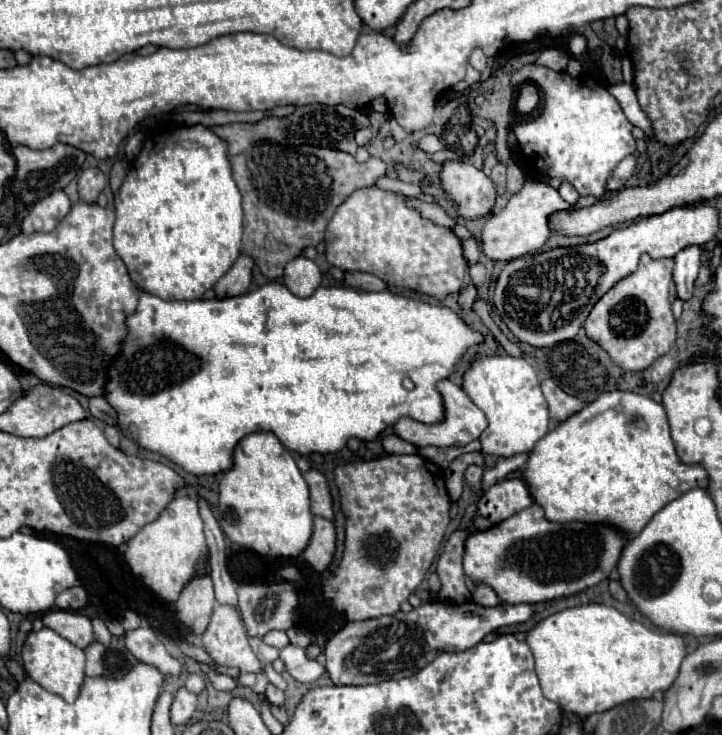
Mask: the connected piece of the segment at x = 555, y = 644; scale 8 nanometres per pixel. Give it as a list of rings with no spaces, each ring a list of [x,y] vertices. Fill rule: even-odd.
[[[601,603],[577,605],[557,611],[541,619],[533,629],[529,629],[525,641],[533,651],[535,673],[541,681],[541,689],[545,697],[559,703],[563,711],[571,711],[581,719],[593,713],[607,711],[631,699],[647,699],[653,697],[657,691],[661,693],[667,691],[675,681],[679,665],[685,657],[681,635],[651,631],[643,623],[627,619],[615,607]]]

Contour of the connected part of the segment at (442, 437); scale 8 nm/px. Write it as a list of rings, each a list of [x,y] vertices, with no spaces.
[[[449,379],[439,381],[437,383],[437,391],[441,393],[443,399],[443,407],[445,407],[445,419],[441,423],[433,423],[433,425],[425,425],[419,421],[413,421],[411,417],[401,417],[395,425],[393,425],[393,433],[397,433],[401,439],[417,445],[417,447],[427,447],[427,445],[435,445],[435,447],[463,447],[471,441],[475,441],[483,429],[487,427],[487,419],[485,413],[465,395],[465,391],[451,383]]]

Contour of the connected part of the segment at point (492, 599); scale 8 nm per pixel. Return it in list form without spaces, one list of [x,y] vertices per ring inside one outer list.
[[[477,585],[477,591],[473,593],[473,601],[477,605],[483,605],[483,607],[495,607],[499,603],[499,597],[495,595],[495,591],[487,585]]]

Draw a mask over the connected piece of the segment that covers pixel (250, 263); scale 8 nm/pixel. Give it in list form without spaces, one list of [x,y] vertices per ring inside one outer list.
[[[241,253],[239,259],[233,263],[233,267],[221,277],[221,281],[217,281],[215,295],[217,297],[231,297],[231,295],[245,293],[251,283],[253,267],[255,267],[255,261],[249,255]]]

